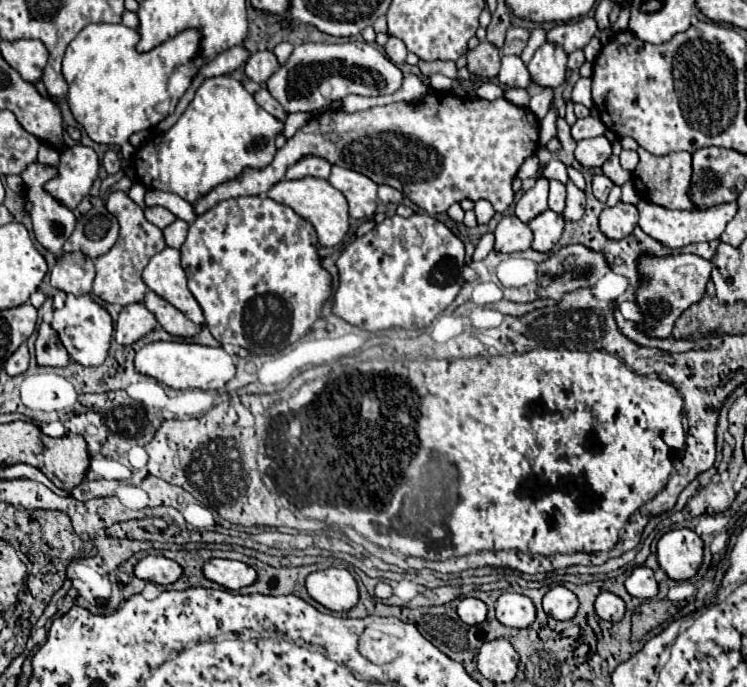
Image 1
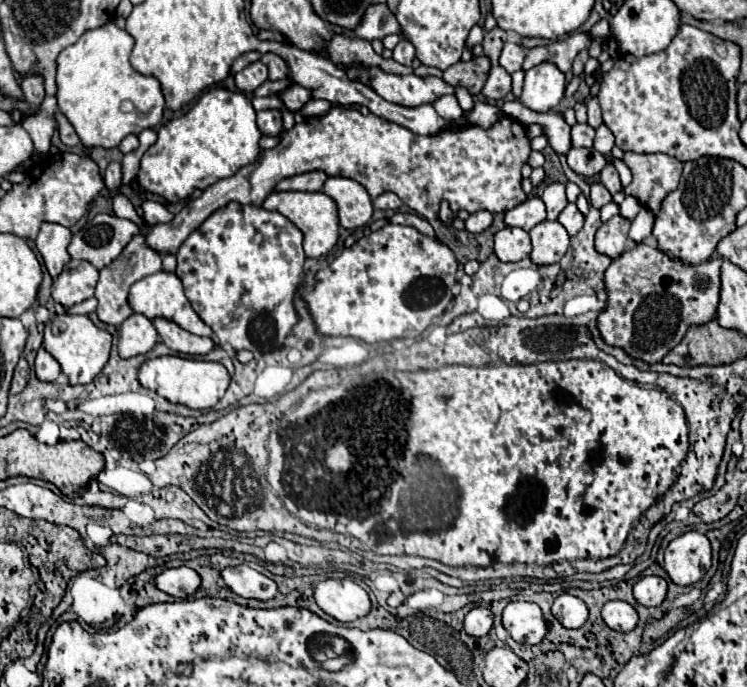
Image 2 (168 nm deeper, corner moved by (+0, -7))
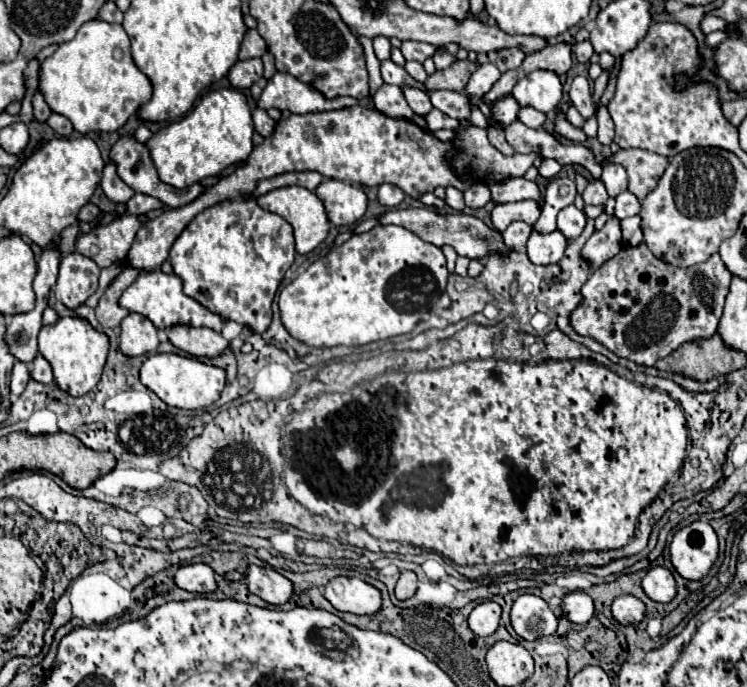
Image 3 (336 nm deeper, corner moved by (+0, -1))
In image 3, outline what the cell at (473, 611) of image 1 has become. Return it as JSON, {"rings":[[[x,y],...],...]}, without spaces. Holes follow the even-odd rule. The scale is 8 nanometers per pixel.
{"rings":[[[495,601],[479,603],[469,615],[469,629],[479,637],[489,637],[497,631],[501,619],[501,607]]]}

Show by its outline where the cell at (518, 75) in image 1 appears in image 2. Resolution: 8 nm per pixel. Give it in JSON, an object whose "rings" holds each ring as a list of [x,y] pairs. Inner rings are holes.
{"rings":[[[495,65],[487,77],[483,95],[491,101],[503,101],[509,93],[511,93],[511,75],[501,65]]]}

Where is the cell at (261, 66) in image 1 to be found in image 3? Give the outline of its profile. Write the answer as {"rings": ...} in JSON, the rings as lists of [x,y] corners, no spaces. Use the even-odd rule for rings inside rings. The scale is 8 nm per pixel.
{"rings":[[[261,59],[237,61],[229,69],[227,77],[235,89],[249,89],[255,81],[259,81],[263,77],[263,63],[261,63]]]}

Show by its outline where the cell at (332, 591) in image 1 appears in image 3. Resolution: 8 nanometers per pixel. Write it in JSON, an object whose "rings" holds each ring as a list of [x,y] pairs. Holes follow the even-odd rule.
{"rings":[[[335,577],[325,585],[325,599],[337,611],[355,615],[373,615],[381,609],[381,593],[377,587],[357,577]]]}

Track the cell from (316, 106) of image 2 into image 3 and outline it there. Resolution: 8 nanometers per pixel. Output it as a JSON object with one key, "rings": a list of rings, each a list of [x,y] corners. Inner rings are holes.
{"rings":[[[275,73],[267,87],[261,93],[261,99],[257,101],[257,107],[269,109],[275,107],[279,111],[291,111],[297,115],[315,113],[315,111],[335,111],[353,107],[359,101],[353,97],[341,97],[341,99],[325,99],[315,87],[309,87],[309,83],[303,83],[299,79],[293,79],[293,75]]]}

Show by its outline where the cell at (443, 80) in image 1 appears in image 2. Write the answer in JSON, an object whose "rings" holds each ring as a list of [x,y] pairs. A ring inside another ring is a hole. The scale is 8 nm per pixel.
{"rings":[[[455,87],[455,97],[457,97],[463,111],[469,111],[473,107],[473,97],[465,87]]]}

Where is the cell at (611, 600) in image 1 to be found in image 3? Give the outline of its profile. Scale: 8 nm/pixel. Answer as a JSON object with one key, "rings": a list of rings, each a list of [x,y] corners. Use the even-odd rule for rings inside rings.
{"rings":[[[619,595],[613,601],[613,617],[621,625],[639,625],[645,617],[645,603],[635,595]]]}

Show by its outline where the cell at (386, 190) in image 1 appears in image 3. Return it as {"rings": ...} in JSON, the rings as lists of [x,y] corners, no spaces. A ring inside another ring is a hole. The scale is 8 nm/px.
{"rings":[[[381,185],[379,187],[379,193],[377,193],[377,199],[381,205],[385,207],[397,207],[401,201],[403,201],[405,193],[397,187],[397,185]]]}

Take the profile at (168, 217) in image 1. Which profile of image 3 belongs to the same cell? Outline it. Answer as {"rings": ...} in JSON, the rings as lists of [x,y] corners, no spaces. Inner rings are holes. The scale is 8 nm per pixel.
{"rings":[[[137,193],[133,199],[127,201],[127,205],[125,205],[125,215],[143,215],[143,213],[149,213],[149,211],[159,209],[159,207],[163,207],[159,199],[151,197],[151,195],[141,195],[141,193]]]}

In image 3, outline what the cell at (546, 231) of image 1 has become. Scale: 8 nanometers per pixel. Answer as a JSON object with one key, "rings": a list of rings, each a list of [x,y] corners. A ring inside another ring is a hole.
{"rings":[[[533,231],[527,241],[527,255],[535,265],[553,265],[563,259],[565,245],[567,239],[559,231],[553,231],[549,235],[537,235]]]}

